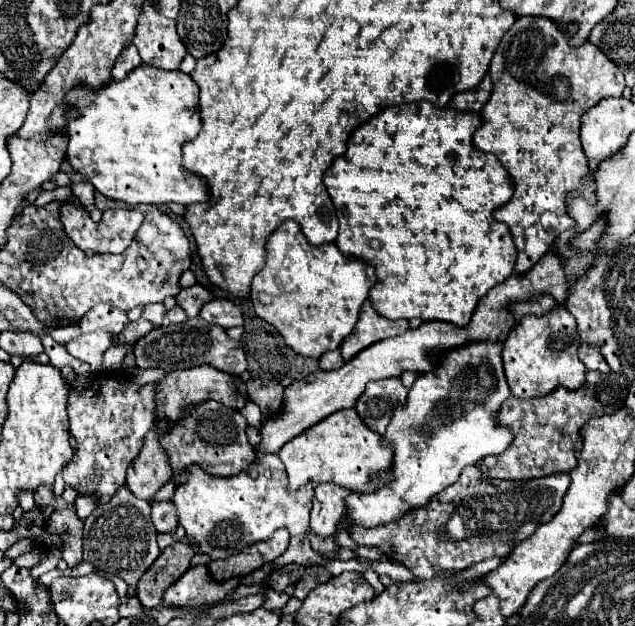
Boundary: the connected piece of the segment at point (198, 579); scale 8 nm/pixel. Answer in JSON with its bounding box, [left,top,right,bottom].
[167,566,241,606]

